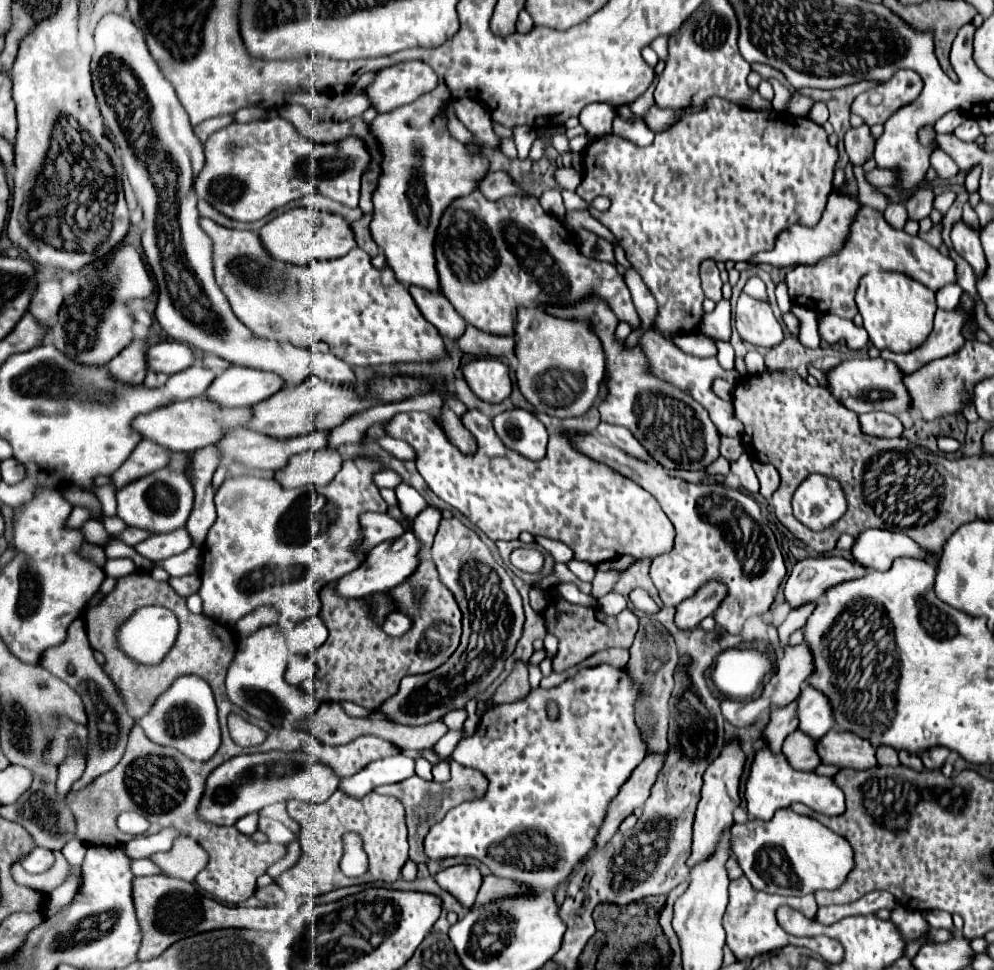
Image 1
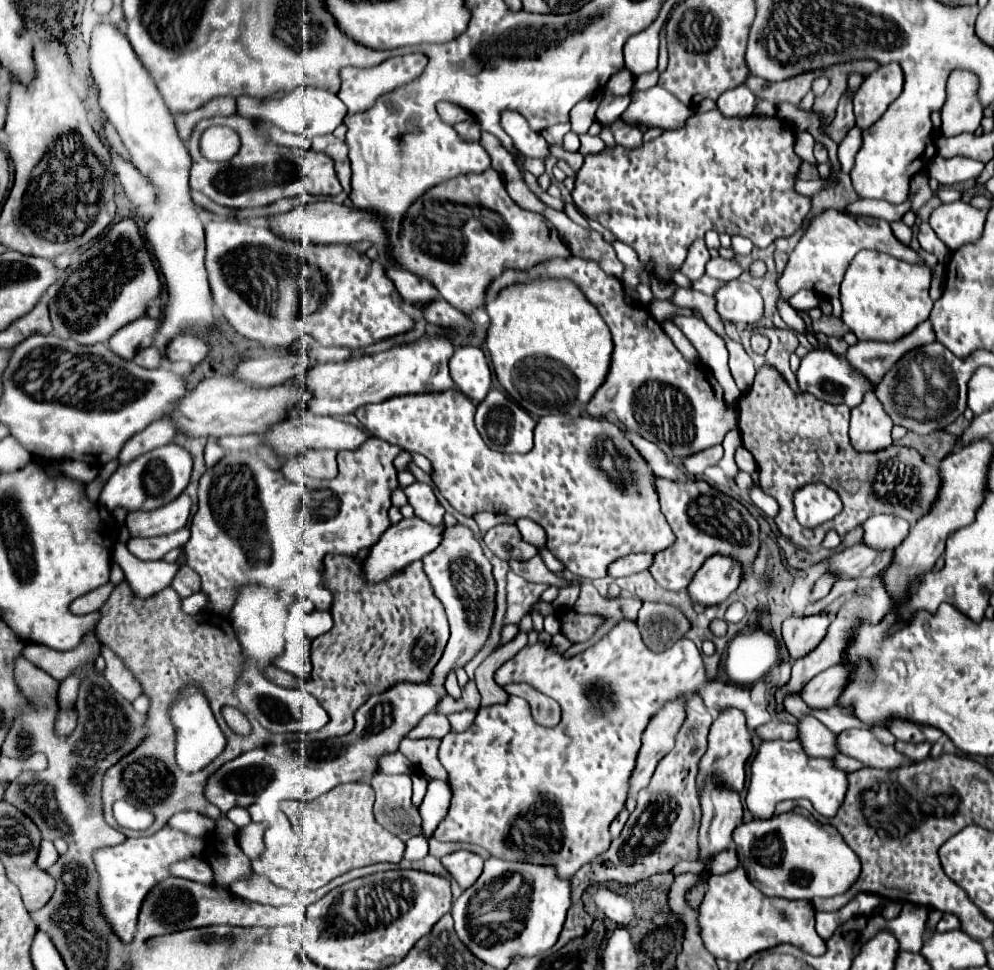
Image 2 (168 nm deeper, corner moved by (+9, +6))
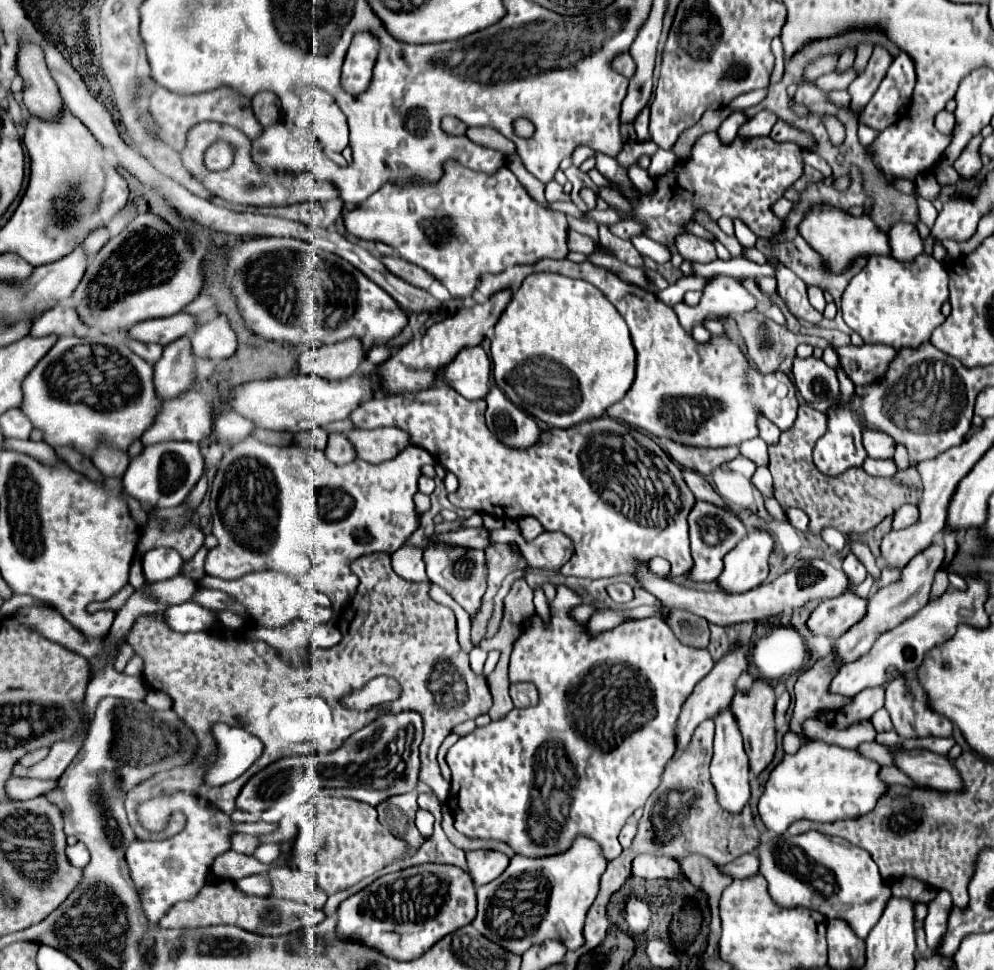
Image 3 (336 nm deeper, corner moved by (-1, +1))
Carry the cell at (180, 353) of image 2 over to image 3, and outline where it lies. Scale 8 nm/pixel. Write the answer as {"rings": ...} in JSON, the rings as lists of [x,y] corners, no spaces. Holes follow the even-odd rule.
{"rings":[[[219,314],[211,322],[201,324],[191,336],[193,354],[197,358],[225,360],[237,350],[237,336],[229,324],[229,318]]]}

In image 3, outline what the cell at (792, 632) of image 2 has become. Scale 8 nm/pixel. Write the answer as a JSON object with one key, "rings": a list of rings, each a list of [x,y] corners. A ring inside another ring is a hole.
{"rings":[[[847,592],[839,598],[823,600],[813,610],[807,626],[813,634],[825,634],[829,638],[843,636],[855,622],[867,614],[867,598],[859,598],[853,592]]]}

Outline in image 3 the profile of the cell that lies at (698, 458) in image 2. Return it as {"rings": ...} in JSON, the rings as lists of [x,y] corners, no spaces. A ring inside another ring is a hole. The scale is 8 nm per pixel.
{"rings":[[[667,440],[669,456],[683,468],[695,470],[701,476],[709,476],[717,466],[727,464],[735,456],[739,456],[739,448],[695,448],[683,446],[679,442]]]}

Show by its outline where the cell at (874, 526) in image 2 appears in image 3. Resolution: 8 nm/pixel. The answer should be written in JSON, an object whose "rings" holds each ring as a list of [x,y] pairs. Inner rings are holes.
{"rings":[[[907,504],[907,506],[901,506],[897,512],[895,512],[895,520],[893,520],[893,530],[901,530],[901,528],[907,528],[911,524],[915,524],[919,520],[919,508],[915,504]]]}

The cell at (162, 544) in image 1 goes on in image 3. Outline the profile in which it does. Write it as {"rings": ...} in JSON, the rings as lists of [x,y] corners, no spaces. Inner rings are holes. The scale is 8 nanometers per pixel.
{"rings":[[[155,548],[143,556],[143,572],[149,582],[161,582],[181,572],[183,560],[173,548]]]}

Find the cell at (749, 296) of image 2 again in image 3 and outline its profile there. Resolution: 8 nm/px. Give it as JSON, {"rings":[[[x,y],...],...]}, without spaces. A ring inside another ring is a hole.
{"rings":[[[711,276],[703,288],[703,296],[697,306],[687,306],[685,302],[679,302],[677,306],[673,306],[673,310],[677,312],[685,332],[691,334],[693,326],[701,324],[705,318],[711,318],[715,314],[741,314],[755,308],[755,304],[757,300],[739,284],[737,278]]]}

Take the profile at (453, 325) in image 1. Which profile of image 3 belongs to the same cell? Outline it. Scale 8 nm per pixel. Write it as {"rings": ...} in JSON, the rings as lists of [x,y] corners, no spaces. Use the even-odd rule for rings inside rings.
{"rings":[[[381,256],[381,262],[387,266],[387,270],[391,270],[391,274],[403,278],[405,282],[413,284],[413,286],[419,286],[423,290],[427,290],[433,282],[433,276],[427,274],[423,268],[411,264],[411,262],[405,262],[403,258],[397,258],[397,256]]]}

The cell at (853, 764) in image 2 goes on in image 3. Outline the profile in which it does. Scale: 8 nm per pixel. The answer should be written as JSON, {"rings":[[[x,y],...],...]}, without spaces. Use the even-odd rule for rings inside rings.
{"rings":[[[883,766],[883,770],[881,770],[881,778],[883,778],[887,784],[901,784],[901,786],[907,786],[907,788],[919,788],[919,784],[915,784],[907,774],[899,772],[897,768]]]}

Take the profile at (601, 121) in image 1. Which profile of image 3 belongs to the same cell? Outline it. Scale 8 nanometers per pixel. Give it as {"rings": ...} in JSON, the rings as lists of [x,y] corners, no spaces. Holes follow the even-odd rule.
{"rings":[[[637,163],[628,168],[628,176],[635,187],[643,194],[649,194],[655,189],[655,181],[650,178],[648,171],[642,169]]]}

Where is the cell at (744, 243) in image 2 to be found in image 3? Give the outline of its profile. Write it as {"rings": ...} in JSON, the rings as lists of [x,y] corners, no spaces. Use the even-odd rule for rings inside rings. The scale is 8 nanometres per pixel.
{"rings":[[[739,218],[733,220],[733,224],[735,224],[735,238],[737,238],[745,248],[753,248],[755,242],[757,242],[757,238],[755,238],[755,234],[749,230],[749,226],[747,226],[745,222],[739,222]]]}

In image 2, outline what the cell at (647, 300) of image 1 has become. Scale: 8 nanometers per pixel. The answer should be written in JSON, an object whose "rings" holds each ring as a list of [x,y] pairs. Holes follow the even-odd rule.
{"rings":[[[675,315],[671,321],[685,333],[685,337],[695,345],[699,351],[701,363],[713,371],[713,377],[717,377],[717,383],[723,387],[725,401],[729,405],[737,405],[737,399],[741,395],[739,387],[735,385],[731,371],[727,367],[727,349],[723,337],[719,337],[701,317],[685,317]]]}

